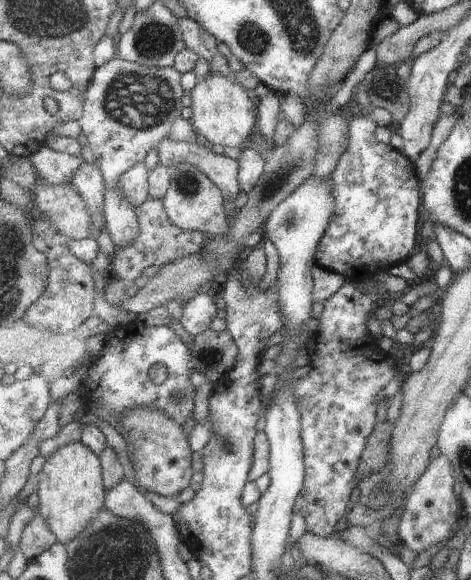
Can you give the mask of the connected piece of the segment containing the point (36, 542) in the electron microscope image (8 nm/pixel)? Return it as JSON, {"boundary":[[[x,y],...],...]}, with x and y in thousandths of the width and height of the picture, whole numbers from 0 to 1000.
{"boundary":[[[81,884],[81,893],[72,893],[59,903],[59,910],[49,914],[42,943],[62,967],[91,957],[123,936],[119,921],[106,910],[108,907],[98,900],[98,893]]]}

